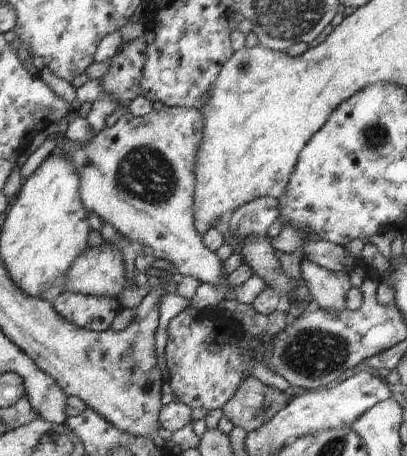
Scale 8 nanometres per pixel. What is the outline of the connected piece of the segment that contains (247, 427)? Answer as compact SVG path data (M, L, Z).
M254 376L244 379L220 411L236 426L250 433L268 423L288 405L286 392L265 385Z

